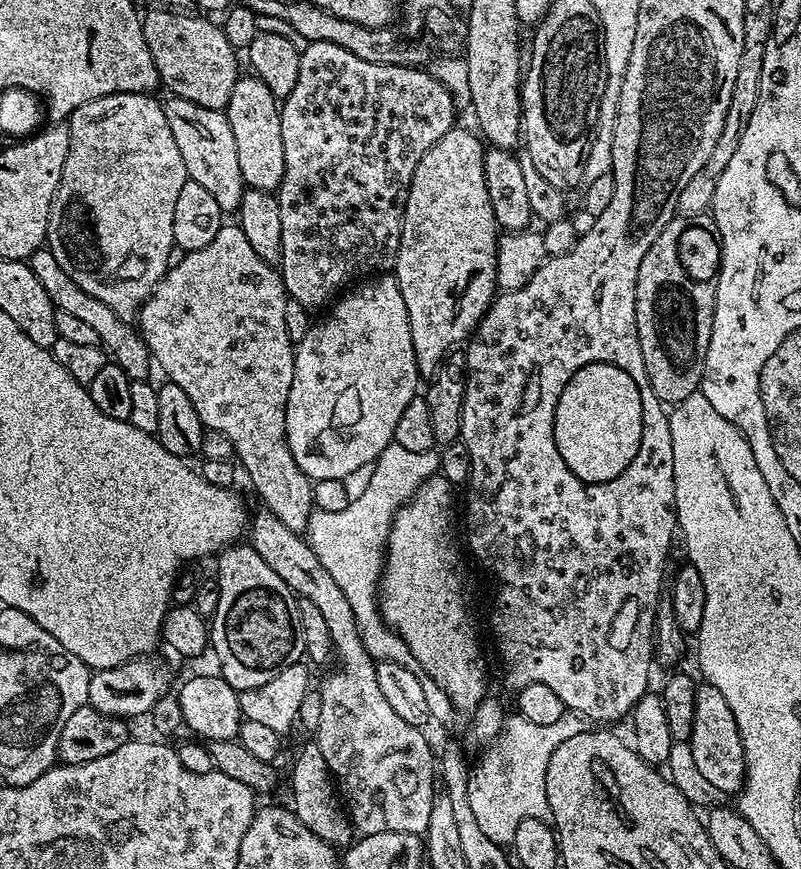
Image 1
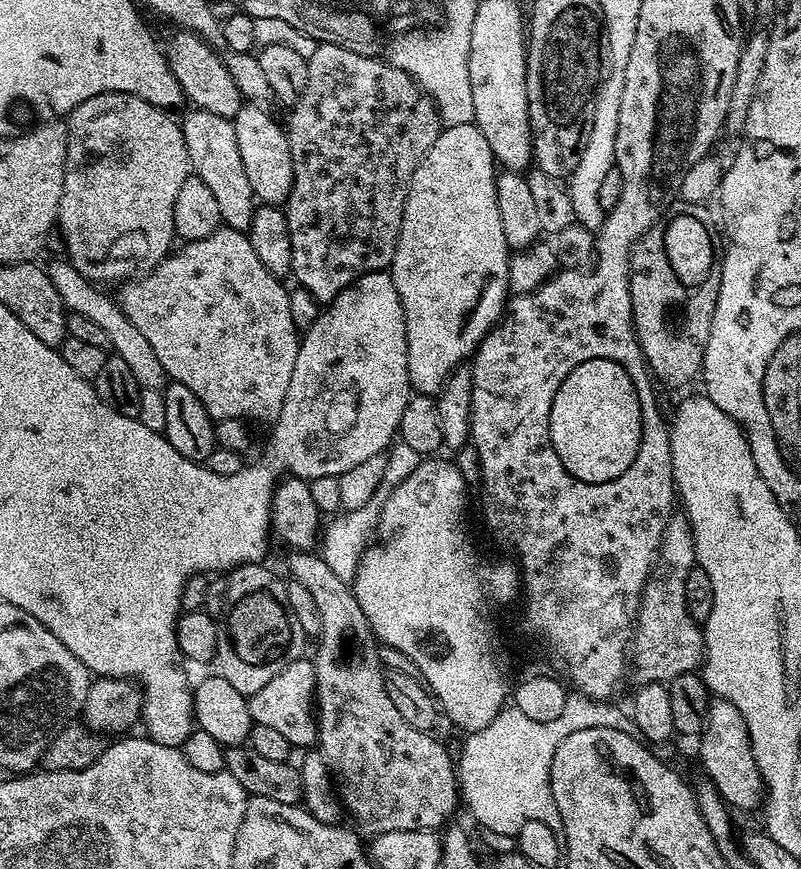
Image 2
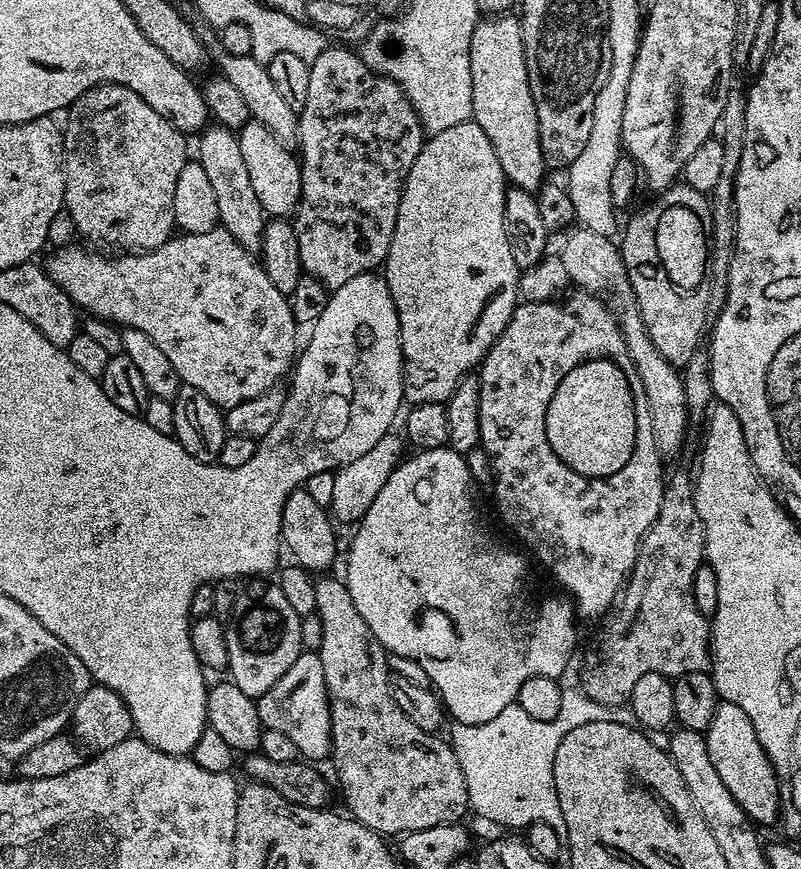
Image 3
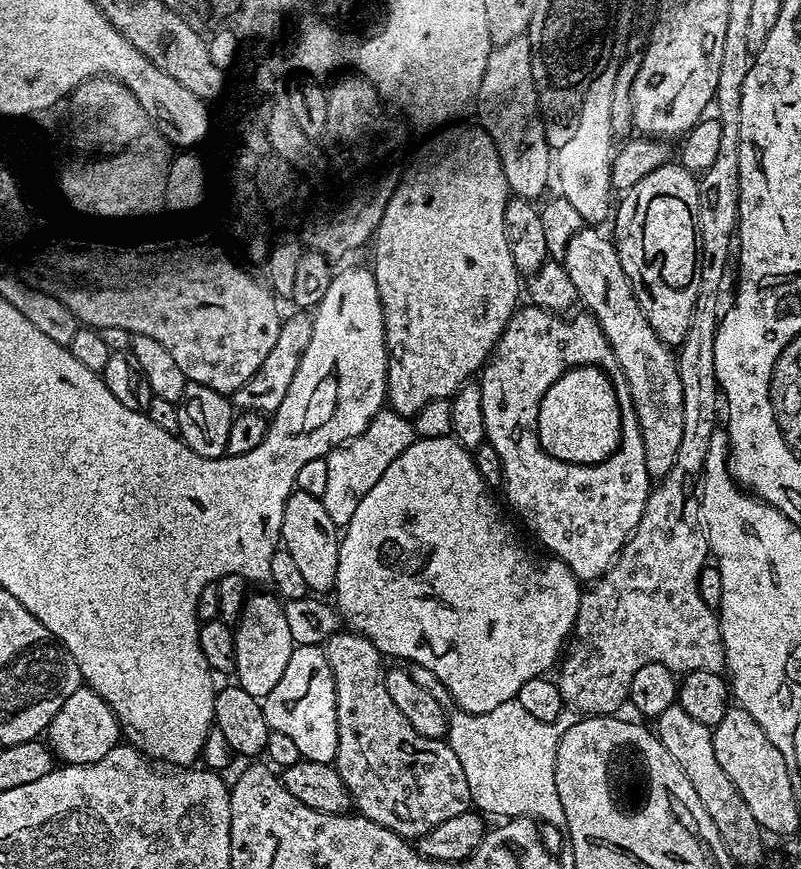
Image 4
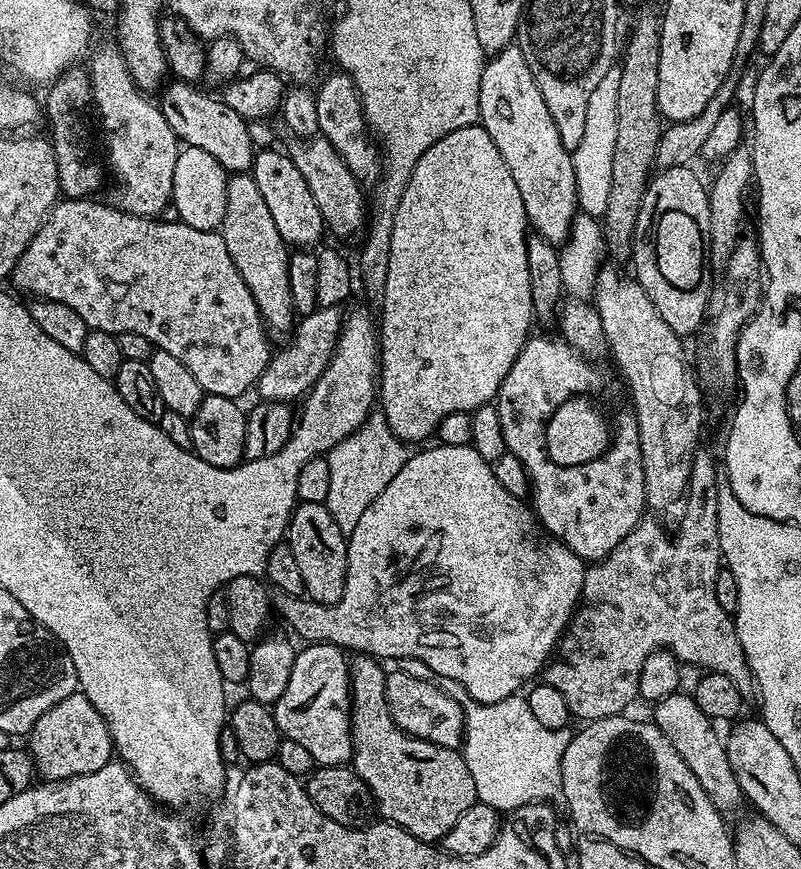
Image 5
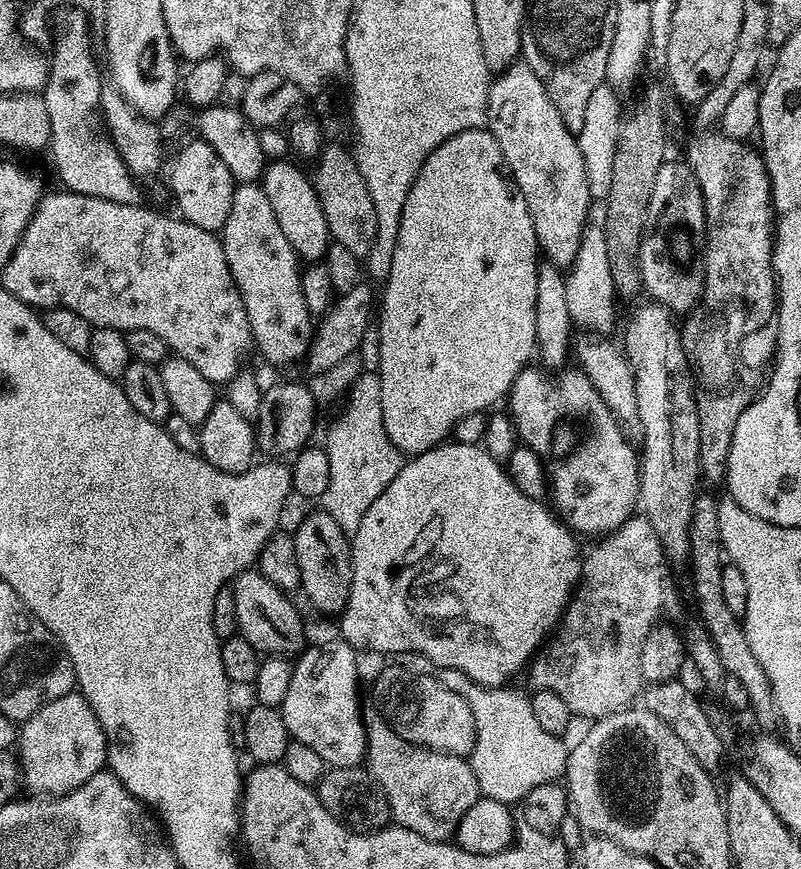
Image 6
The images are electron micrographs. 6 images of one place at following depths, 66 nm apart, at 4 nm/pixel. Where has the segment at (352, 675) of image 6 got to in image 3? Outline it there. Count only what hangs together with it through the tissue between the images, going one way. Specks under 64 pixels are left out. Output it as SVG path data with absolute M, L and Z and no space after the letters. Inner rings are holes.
M312 650L301 651L300 657L256 700L260 723L264 728L286 734L305 761L320 762L332 750L332 719L326 690L326 674L322 672L322 658Z

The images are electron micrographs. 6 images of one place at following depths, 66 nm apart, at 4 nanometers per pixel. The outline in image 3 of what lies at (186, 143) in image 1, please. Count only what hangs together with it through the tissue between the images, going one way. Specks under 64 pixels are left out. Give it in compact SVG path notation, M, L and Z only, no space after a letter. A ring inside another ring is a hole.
M208 126L199 133L198 139L200 139L198 163L202 170L206 170L206 179L210 181L214 198L218 201L220 224L236 240L259 241L260 235L264 233L266 213L262 202L258 202L258 194L254 194L254 186L250 182L250 174L246 171L246 162L242 158L242 150L238 146L234 132L221 126Z

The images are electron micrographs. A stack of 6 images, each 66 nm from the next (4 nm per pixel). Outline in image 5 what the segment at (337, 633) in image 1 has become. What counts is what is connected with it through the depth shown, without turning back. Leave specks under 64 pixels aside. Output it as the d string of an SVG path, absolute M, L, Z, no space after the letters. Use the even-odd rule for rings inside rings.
M356 654L351 657L348 665L348 675L352 678L352 758L350 767L353 772L358 774L358 778L362 778L362 782L366 782L366 786L372 792L372 796L376 800L377 813L385 821L397 824L402 830L406 830L410 834L414 834L414 838L426 840L429 842L443 841L444 835L450 830L450 826L454 826L454 822L458 822L458 818L462 818L462 814L466 814L466 810L470 810L472 804L477 803L474 779L472 779L470 770L467 769L467 764L464 761L463 755L455 748L443 748L434 742L426 742L414 738L410 734L406 734L392 721L390 714L390 706L386 702L386 672L381 661L375 656L365 656Z

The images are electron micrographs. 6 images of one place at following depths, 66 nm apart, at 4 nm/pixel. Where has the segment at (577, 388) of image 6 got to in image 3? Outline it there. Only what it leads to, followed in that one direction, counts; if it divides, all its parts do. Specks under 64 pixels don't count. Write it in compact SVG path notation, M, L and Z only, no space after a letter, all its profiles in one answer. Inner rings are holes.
M576 290L573 291L571 294L565 295L563 297L562 302L520 302L517 303L516 308L512 312L512 317L510 318L510 322L505 326L503 334L498 337L498 339L492 343L492 348L484 355L482 363L479 365L478 368L478 375L480 377L480 448L485 454L490 457L490 472L491 475L494 477L494 484L496 480L496 508L500 511L500 516L504 519L504 524L506 527L509 528L510 531L513 532L514 535L517 536L518 539L521 540L522 543L525 544L526 547L529 548L530 551L533 552L534 555L537 556L538 559L541 560L542 563L545 564L546 567L549 568L550 571L556 575L556 580L558 583L561 584L563 591L567 593L570 597L577 613L581 617L584 616L600 616L603 617L605 613L609 611L617 603L618 597L624 587L625 584L628 582L628 577L632 574L632 567L634 566L634 562L636 561L636 555L638 554L638 550L640 549L640 542L643 540L644 535L648 533L650 530L650 526L656 521L658 518L658 510L662 506L662 494L664 493L664 485L666 483L666 475L664 476L664 464L665 461L662 459L660 451L658 450L658 446L654 440L654 426L650 426L650 406L648 404L644 404L642 406L643 412L643 422L642 422L642 429L640 435L640 444L637 445L636 455L632 456L632 460L630 460L629 466L622 466L620 470L614 470L614 472L608 472L608 478L600 478L598 474L586 474L586 472L574 472L570 466L566 466L566 462L564 462L564 458L556 452L556 448L552 446L552 440L550 440L550 436L548 436L548 412L550 412L550 406L552 406L552 402L554 402L554 398L556 398L556 394L558 394L558 388L561 388L563 384L570 378L570 374L580 374L580 367L583 364L593 364L594 366L598 366L600 364L612 364L612 362L618 362L618 364L624 364L624 368L628 368L628 372L632 372L634 374L634 382L636 384L642 384L642 378L638 378L638 370L634 370L634 362L630 358L630 350L626 346L626 342L622 338L622 334L620 333L620 326L619 323L614 315L613 309L609 307L607 303L604 304L599 295L586 292L583 290Z

